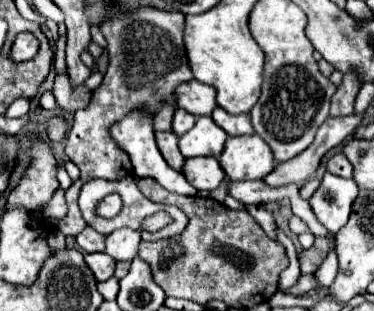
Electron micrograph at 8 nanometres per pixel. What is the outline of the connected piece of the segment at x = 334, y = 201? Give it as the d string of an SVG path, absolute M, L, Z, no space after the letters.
M326 172L320 188L316 190L316 196L310 198L310 206L316 218L332 234L336 234L348 222L350 206L356 200L356 196L358 196L358 188L354 180L346 180Z

